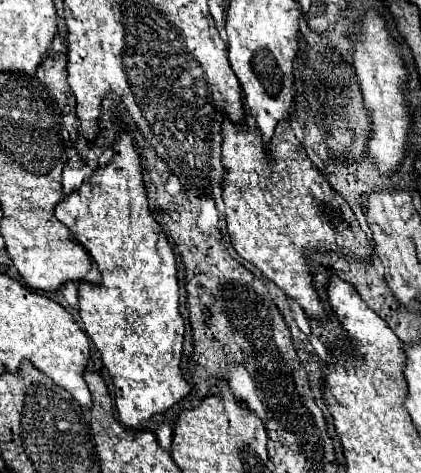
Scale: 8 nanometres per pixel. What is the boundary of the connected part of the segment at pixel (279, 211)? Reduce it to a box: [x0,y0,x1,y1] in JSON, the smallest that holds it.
[222,121,376,321]

